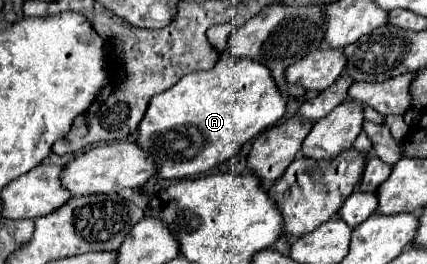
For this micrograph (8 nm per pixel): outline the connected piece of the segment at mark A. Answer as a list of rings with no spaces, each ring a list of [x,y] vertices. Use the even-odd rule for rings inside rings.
[[[222,53],[210,71],[184,75],[174,87],[152,97],[140,123],[138,143],[154,153],[158,177],[200,175],[236,155],[252,137],[276,125],[286,111],[286,101],[288,97],[280,93],[264,63],[230,59],[230,55]]]

